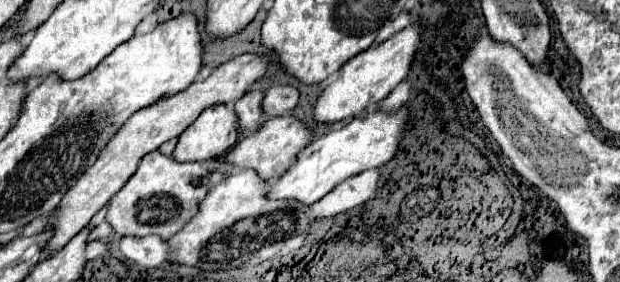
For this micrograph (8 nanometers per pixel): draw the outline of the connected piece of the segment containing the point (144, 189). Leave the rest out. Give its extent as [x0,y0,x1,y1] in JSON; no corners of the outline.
[106,152,212,240]

